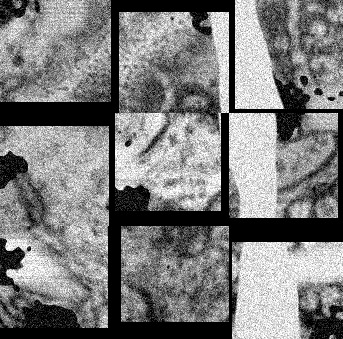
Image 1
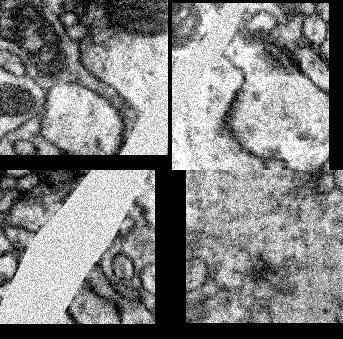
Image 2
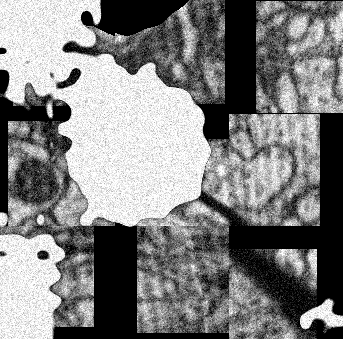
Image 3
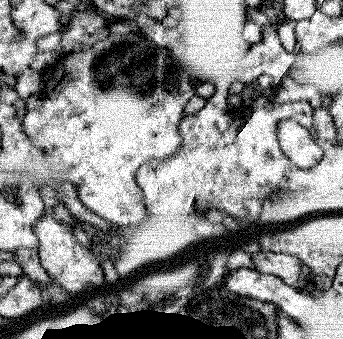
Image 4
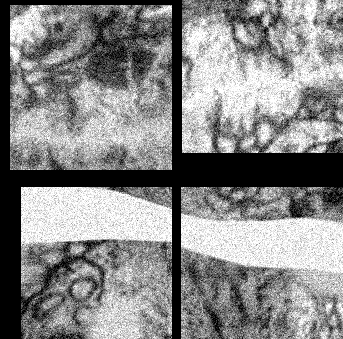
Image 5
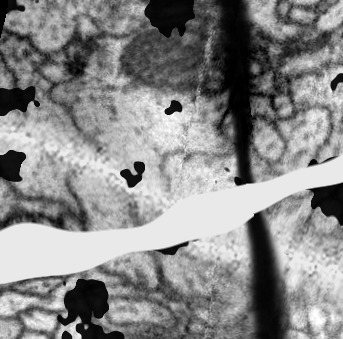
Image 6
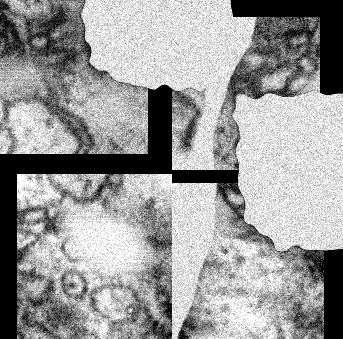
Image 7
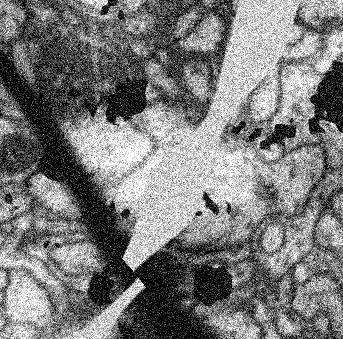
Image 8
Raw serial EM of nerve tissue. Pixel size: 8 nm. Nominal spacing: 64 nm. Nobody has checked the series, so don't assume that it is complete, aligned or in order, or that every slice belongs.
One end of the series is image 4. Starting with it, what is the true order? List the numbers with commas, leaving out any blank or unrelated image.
4, 6, 8, 3, 1, 2, 7, 5

